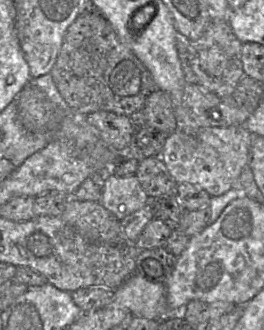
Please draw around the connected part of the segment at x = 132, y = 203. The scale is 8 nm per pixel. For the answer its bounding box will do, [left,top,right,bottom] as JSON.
[100,173,149,221]

